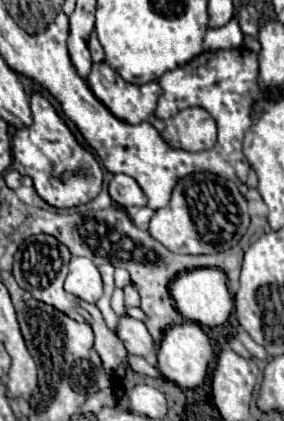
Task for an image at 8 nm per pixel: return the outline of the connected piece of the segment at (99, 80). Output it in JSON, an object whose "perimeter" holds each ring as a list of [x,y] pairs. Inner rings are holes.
{"perimeter":[[[108,63],[92,65],[92,71],[88,75],[88,87],[96,95],[96,99],[102,101],[114,117],[118,117],[120,121],[130,123],[130,125],[136,125],[136,123],[142,123],[142,121],[152,121],[152,113],[154,113],[158,97],[160,97],[160,85],[158,83],[154,83],[154,81],[146,83],[146,85],[126,83],[122,77],[118,77],[118,73],[114,73],[110,69]]]}

